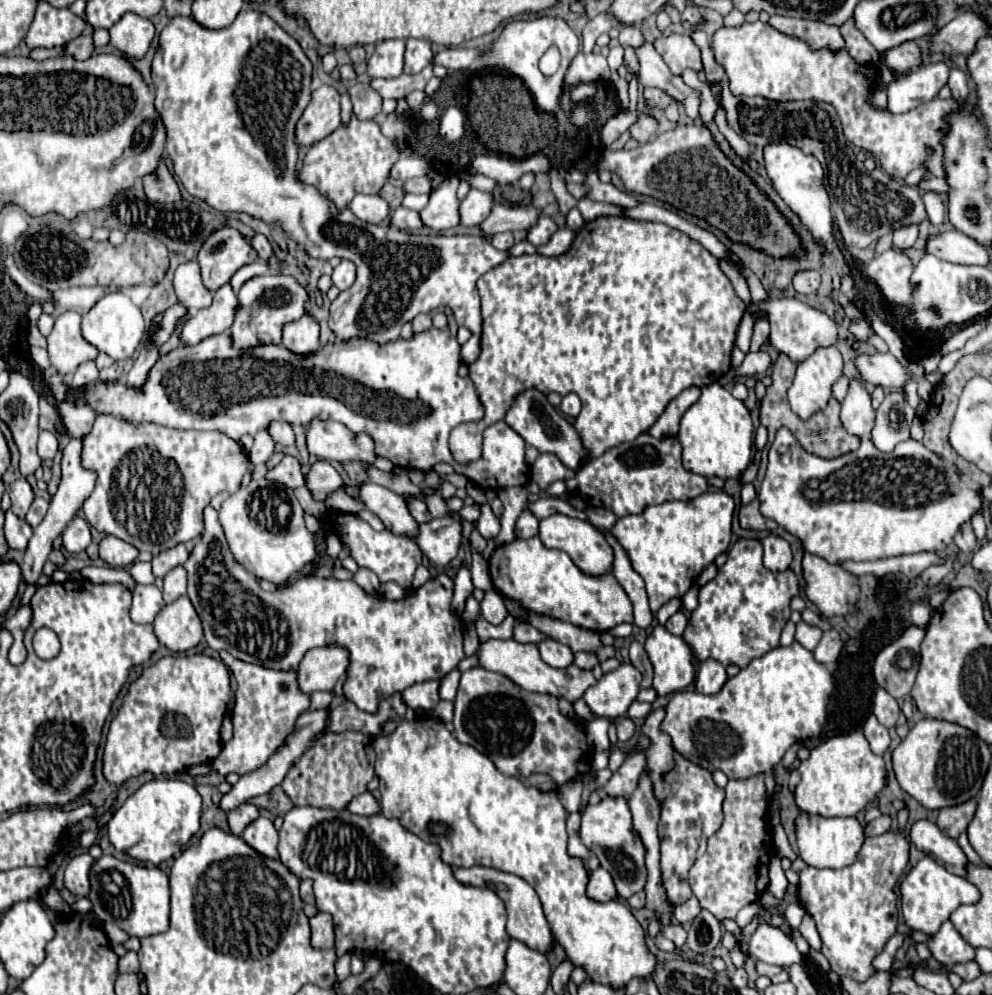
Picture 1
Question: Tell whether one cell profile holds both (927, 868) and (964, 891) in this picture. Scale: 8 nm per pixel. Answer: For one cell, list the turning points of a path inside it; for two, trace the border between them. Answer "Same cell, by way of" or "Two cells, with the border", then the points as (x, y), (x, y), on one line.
Same cell, by way of (962, 885)

